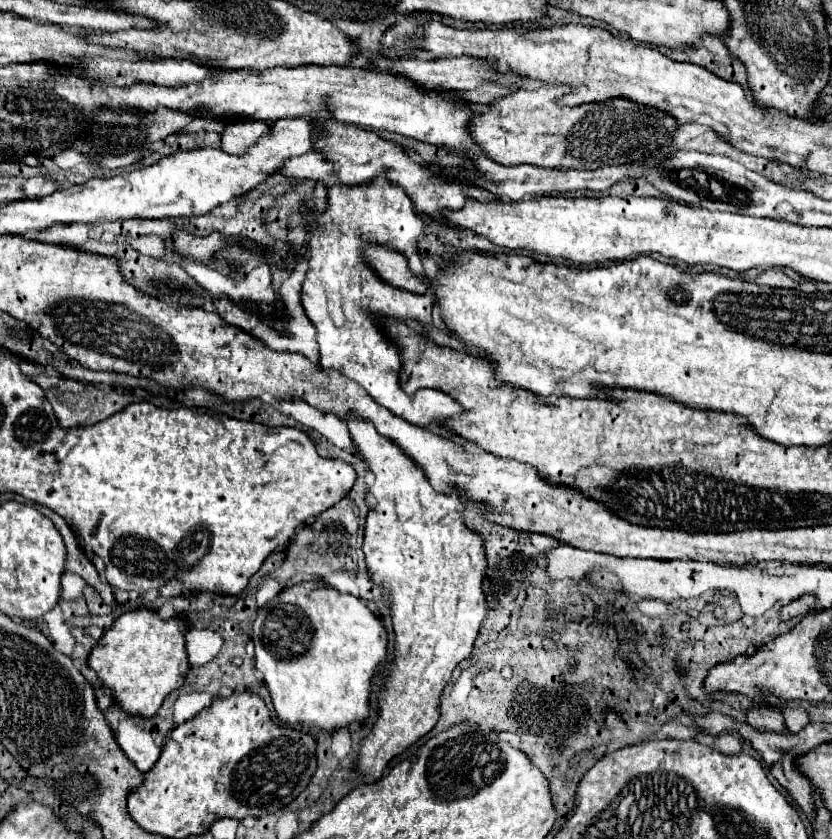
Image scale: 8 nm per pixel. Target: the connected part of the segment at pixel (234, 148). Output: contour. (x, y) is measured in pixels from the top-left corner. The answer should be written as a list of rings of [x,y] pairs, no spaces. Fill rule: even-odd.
[[[230,122],[222,132],[222,150],[236,156],[246,154],[268,130],[270,126],[264,122]]]

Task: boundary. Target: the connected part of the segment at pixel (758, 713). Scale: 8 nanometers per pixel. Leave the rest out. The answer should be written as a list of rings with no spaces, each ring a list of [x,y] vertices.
[[[760,704],[760,706],[754,706],[750,712],[746,712],[746,722],[752,728],[762,730],[762,732],[784,734],[786,732],[786,726],[784,726],[782,716],[774,716],[774,714],[776,714],[776,710],[772,710],[766,704]]]

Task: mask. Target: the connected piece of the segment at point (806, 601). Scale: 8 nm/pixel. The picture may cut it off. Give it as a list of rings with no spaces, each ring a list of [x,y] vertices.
[[[806,594],[806,596],[800,596],[796,598],[794,602],[786,604],[782,610],[780,610],[780,618],[782,620],[788,620],[788,618],[796,618],[796,616],[804,616],[808,612],[812,612],[816,606],[816,598]]]

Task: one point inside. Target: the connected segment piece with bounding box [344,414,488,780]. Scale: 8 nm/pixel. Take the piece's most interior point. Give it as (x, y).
(416, 544)

